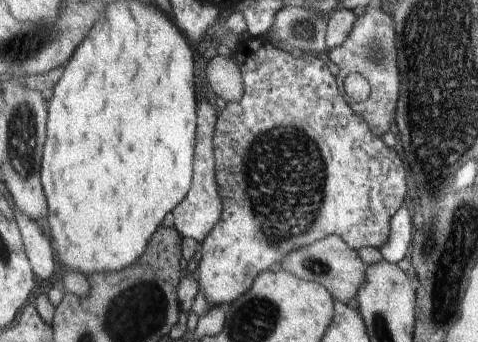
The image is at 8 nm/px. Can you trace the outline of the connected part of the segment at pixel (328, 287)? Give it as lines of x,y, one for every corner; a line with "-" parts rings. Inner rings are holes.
330,235
316,243
310,243
306,247
286,253
280,259
278,268
292,273
303,281
318,283
332,297
333,301
337,300
346,304
348,300
356,297
358,287
362,287
366,266
358,258
356,251
350,249
340,237

